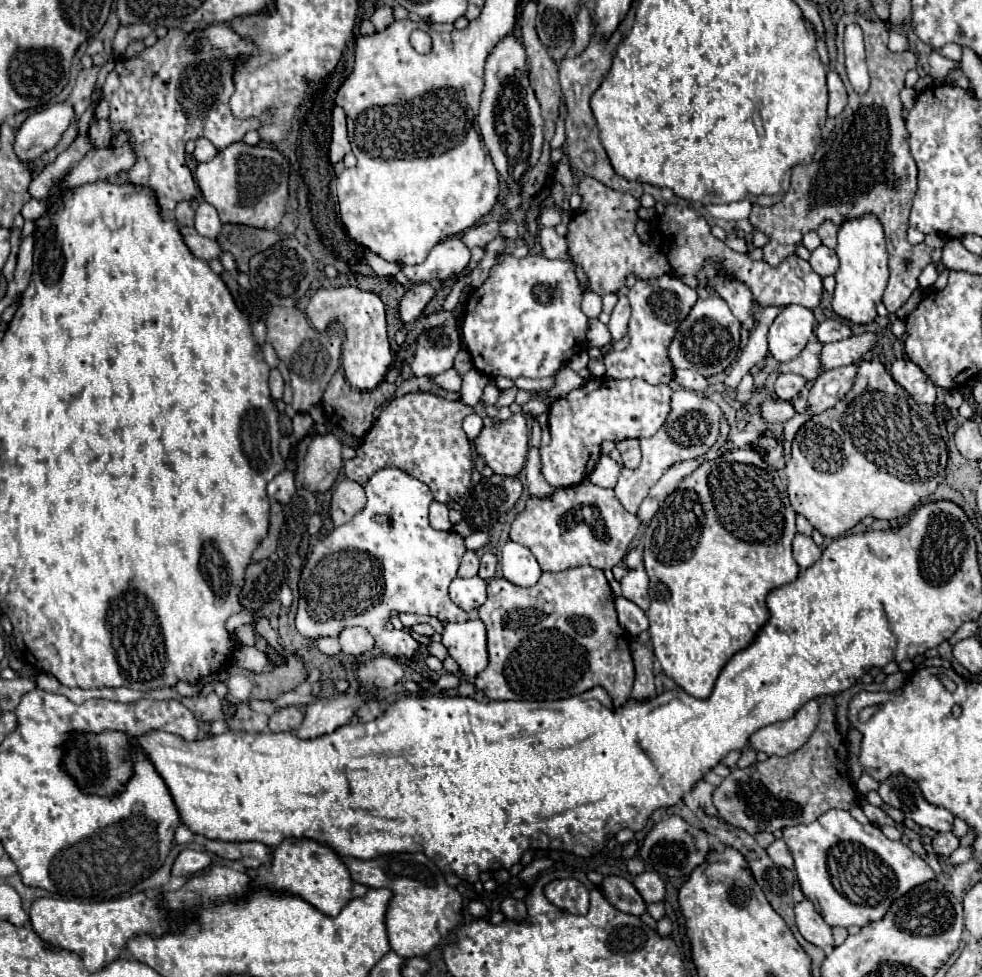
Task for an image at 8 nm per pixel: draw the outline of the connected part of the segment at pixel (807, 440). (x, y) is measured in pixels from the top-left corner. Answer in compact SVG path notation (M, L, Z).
M878 359L860 361L854 387L832 409L808 419L796 433L792 455L786 461L788 495L796 513L804 515L824 537L840 537L864 517L900 519L922 505L946 477L946 443L940 435L938 419L930 407L920 405L894 383L884 363Z

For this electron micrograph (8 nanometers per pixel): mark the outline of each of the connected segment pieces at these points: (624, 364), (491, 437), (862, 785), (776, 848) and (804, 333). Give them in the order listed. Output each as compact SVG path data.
M662 275L662 277L656 277L656 279L638 279L634 287L628 289L628 299L630 299L630 305L632 305L632 317L630 317L630 325L628 325L628 337L630 337L630 343L624 351L610 351L605 353L605 350L592 347L588 353L590 353L590 359L602 359L606 369L606 377L610 379L632 379L632 377L640 377L652 385L658 385L658 383L670 383L674 379L674 367L668 359L668 345L674 337L674 333L678 331L678 325L686 319L686 315L690 313L690 309L694 307L696 299L698 299L698 293L696 289L688 287L686 283L682 283L678 277L674 275Z
M522 413L512 415L498 427L484 427L474 441L476 451L484 455L486 465L498 475L518 475L528 453L528 423Z
M862 773L862 777L858 779L856 785L858 785L858 789L860 789L864 795L866 795L868 791L876 791L876 789L878 789L878 781L872 779L868 773Z
M776 839L774 843L770 843L770 845L766 847L766 851L768 851L770 859L772 859L776 865L782 865L782 867L786 867L786 869L792 869L792 867L794 867L794 865L792 865L790 849L786 847L786 843L784 843L782 839Z
M788 305L770 325L768 349L776 361L792 361L810 341L814 313L802 305Z

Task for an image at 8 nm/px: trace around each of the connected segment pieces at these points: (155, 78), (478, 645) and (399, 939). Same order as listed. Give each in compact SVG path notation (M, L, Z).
M228 25L204 27L200 31L198 51L192 53L190 47L196 41L196 33L182 29L168 31L164 39L144 49L136 59L118 61L104 83L112 135L118 137L120 131L128 131L128 143L136 153L136 163L132 169L118 173L116 183L148 187L164 213L174 211L180 201L192 201L196 197L194 178L184 159L186 141L206 137L222 151L242 141L246 131L260 127L258 119L236 119L228 107L228 99L234 93L234 61L240 55L254 53L256 47L242 41Z
M480 619L446 623L442 645L448 649L448 655L458 663L462 675L466 675L468 679L474 679L488 665L486 627Z
M390 853L376 859L346 859L350 875L356 883L368 887L386 887L394 893L388 913L386 929L392 949L404 959L430 953L450 931L462 923L462 897L444 881L442 871L424 853Z

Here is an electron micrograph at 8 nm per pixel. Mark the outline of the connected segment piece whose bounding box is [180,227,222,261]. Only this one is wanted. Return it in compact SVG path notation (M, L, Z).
M180 227L180 235L184 239L184 243L188 245L190 253L198 259L204 259L204 261L210 261L210 259L216 259L220 257L220 245L214 241L214 239L208 239L208 237L202 237L198 235L198 231L194 227Z

